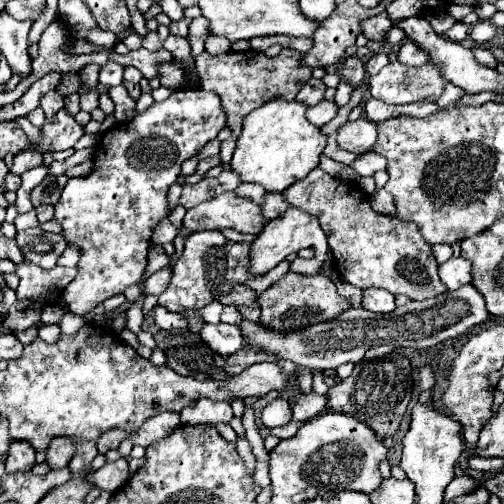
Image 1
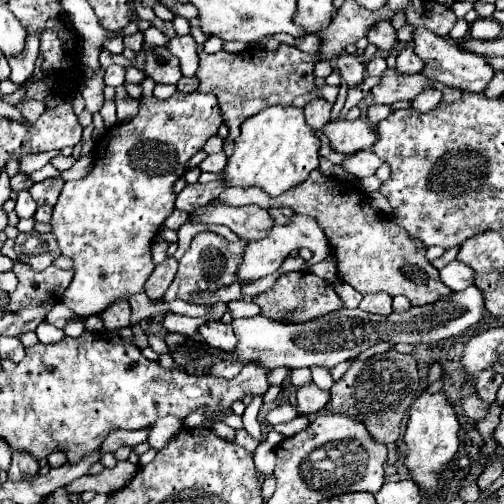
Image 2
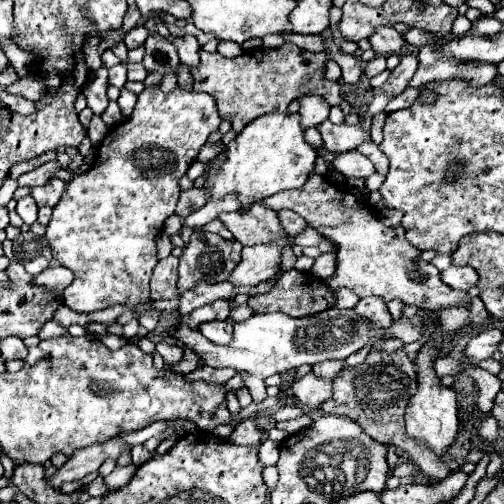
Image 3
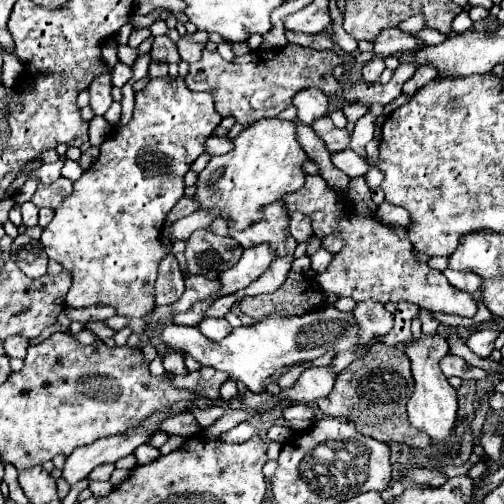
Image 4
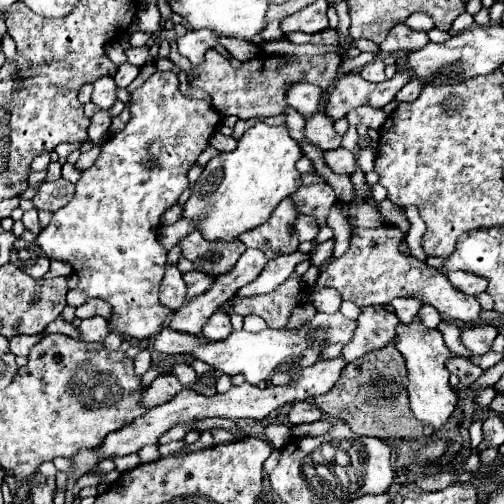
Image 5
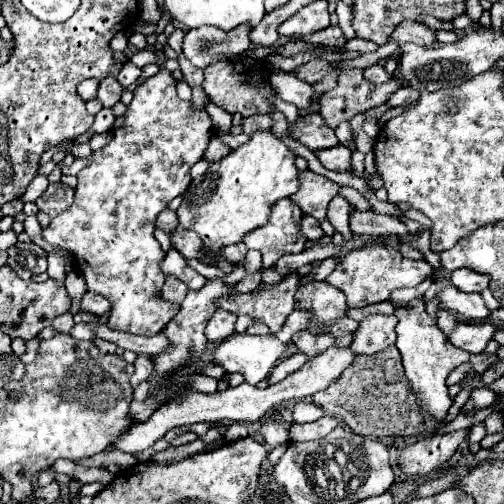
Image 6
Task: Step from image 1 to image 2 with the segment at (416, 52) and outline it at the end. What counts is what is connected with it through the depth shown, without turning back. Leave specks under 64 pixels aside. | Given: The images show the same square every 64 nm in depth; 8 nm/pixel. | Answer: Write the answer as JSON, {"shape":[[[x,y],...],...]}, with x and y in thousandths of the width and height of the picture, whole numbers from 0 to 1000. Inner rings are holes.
{"shape":[[[813,87],[802,99],[794,99],[790,123],[786,123],[790,143],[833,143],[837,135],[841,135],[841,119],[833,111],[825,111],[825,103]]]}

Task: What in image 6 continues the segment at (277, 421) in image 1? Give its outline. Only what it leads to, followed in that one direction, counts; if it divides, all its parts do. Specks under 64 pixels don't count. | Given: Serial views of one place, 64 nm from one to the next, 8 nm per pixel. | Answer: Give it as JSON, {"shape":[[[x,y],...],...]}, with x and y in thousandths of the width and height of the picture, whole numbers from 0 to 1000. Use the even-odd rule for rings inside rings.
{"shape":[[[591,798],[583,806],[583,813],[579,813],[579,833],[591,837],[591,841],[599,841],[599,837],[623,837],[635,825],[639,825],[639,813],[627,802],[619,802],[619,798]]]}

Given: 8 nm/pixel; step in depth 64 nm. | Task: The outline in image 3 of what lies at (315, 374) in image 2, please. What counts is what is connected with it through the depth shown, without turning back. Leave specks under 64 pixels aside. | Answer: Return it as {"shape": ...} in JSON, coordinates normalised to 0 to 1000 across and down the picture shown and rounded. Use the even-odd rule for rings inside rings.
{"shape":[[[635,718],[619,726],[619,738],[639,754],[663,754],[675,734],[679,734],[679,718]]]}

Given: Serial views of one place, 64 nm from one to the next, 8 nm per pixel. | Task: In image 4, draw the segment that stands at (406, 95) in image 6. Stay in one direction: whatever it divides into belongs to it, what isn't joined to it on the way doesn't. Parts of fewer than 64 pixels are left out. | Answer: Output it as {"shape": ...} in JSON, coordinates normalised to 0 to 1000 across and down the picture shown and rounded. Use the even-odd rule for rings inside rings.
{"shape":[[[853,127],[829,131],[825,143],[821,143],[821,151],[802,167],[802,187],[817,190],[829,175],[837,175],[841,167],[849,167],[853,159],[865,159],[869,151],[873,151],[873,143],[869,143],[861,131],[853,131]]]}

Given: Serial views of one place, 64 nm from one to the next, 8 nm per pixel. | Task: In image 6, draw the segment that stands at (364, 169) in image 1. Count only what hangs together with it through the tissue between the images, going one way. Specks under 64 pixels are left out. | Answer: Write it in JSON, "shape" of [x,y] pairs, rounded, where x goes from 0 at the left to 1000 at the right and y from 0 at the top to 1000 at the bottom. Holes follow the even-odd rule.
{"shape":[[[671,286],[667,294],[631,298],[627,310],[647,337],[663,337],[663,341],[690,341],[694,337],[694,298],[679,286]]]}

